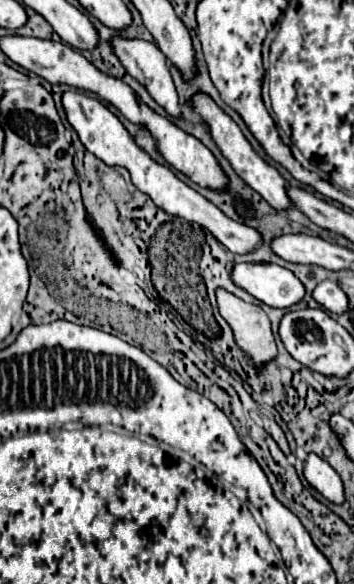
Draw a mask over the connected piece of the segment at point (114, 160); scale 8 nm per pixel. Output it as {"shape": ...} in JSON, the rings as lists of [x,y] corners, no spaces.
{"shape":[[[77,90],[63,92],[61,100],[63,100],[67,120],[79,134],[81,144],[91,154],[95,154],[99,160],[103,160],[107,166],[127,168],[131,172],[133,184],[143,194],[147,194],[155,202],[155,206],[159,206],[163,212],[167,212],[171,216],[179,216],[179,218],[185,218],[187,222],[199,224],[201,228],[209,230],[221,244],[225,244],[235,254],[245,254],[245,252],[251,252],[253,248],[257,248],[257,244],[261,242],[261,236],[257,230],[227,218],[217,206],[213,206],[209,200],[205,200],[197,190],[193,190],[191,186],[181,182],[171,168],[157,164],[141,146],[135,144],[133,136],[125,130],[125,126],[119,122],[119,118],[107,106],[103,106],[99,100],[87,96],[83,92],[77,92]]]}

